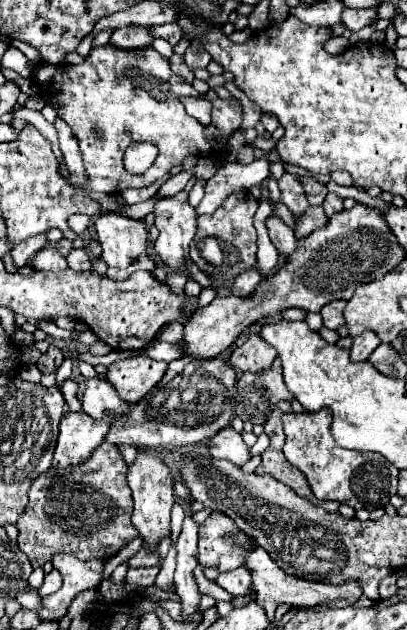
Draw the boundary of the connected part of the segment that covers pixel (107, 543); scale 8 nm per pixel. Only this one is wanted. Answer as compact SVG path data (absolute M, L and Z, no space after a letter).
M101 443L87 461L67 469L51 467L45 473L41 473L33 481L29 489L29 503L21 513L21 517L17 519L19 549L29 559L51 559L53 553L71 553L79 561L109 559L117 555L119 549L123 549L127 543L131 543L137 537L137 529L131 523L133 499L125 479L125 469L127 463L121 459L117 447L113 447L111 443Z

